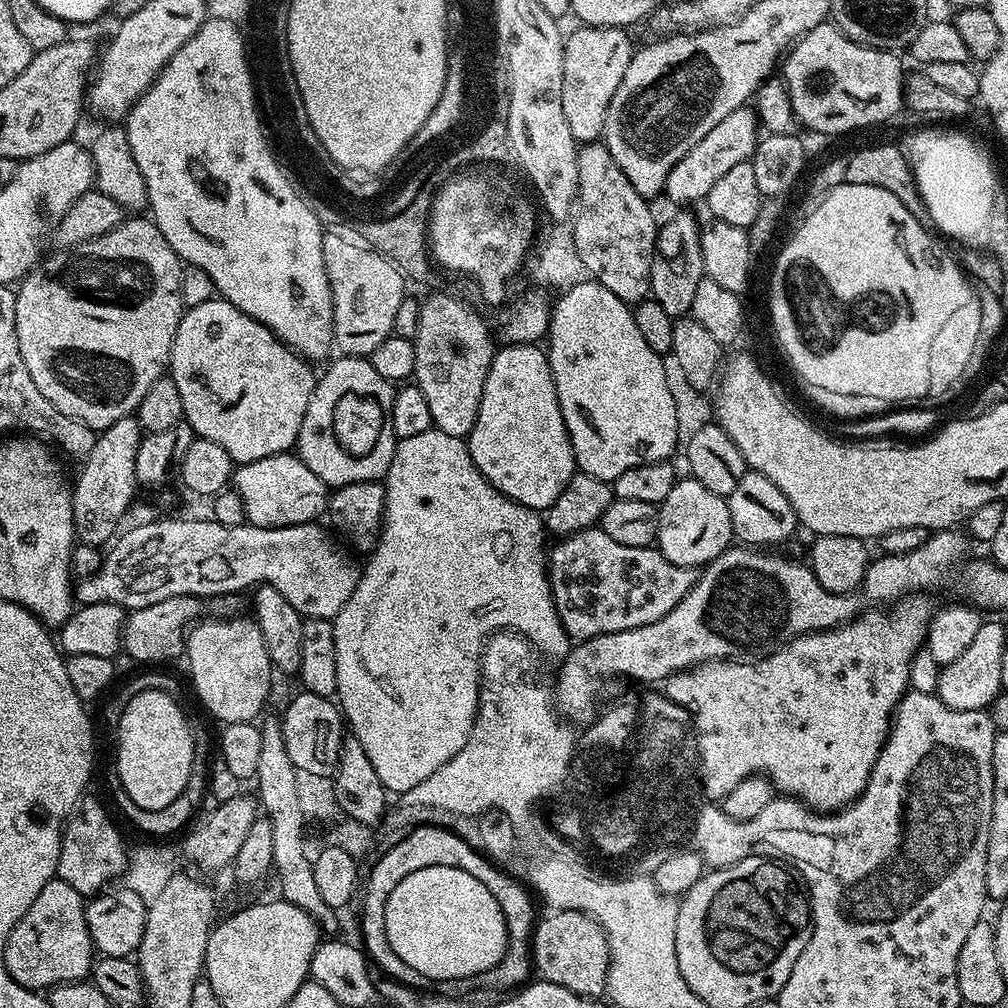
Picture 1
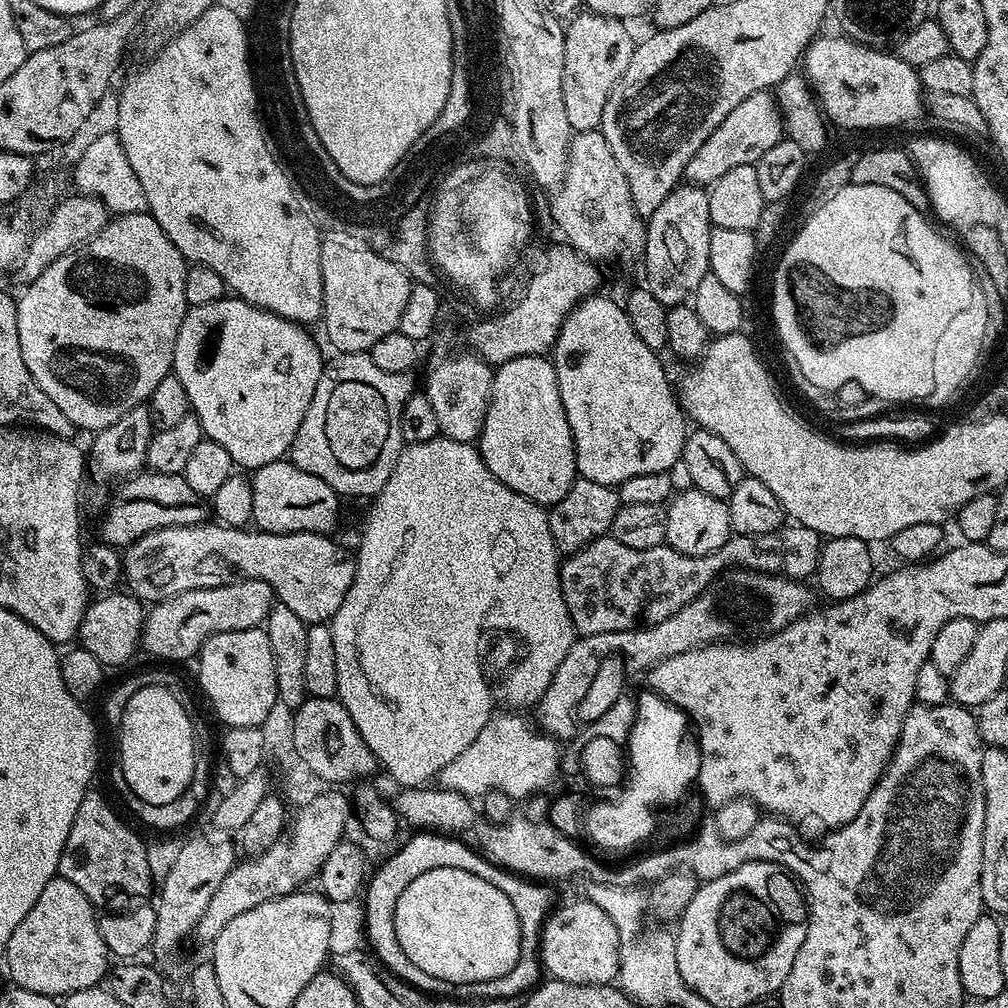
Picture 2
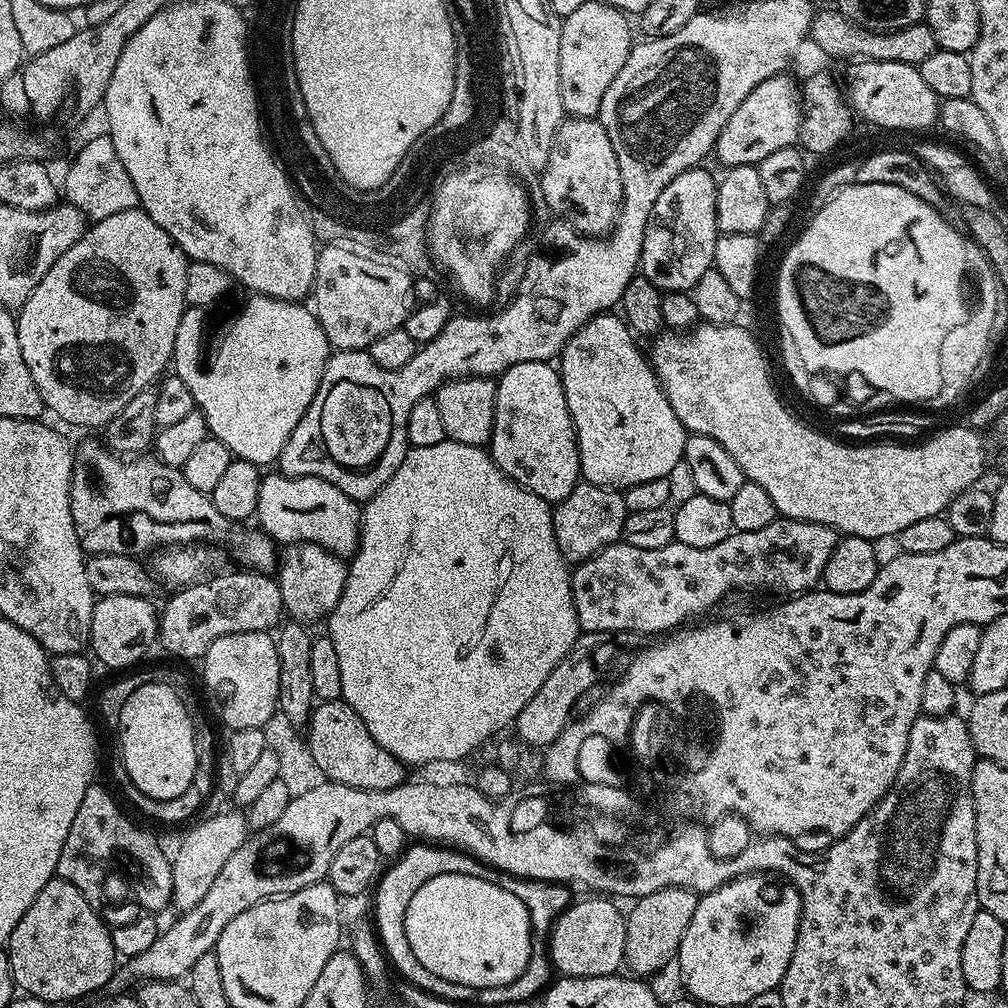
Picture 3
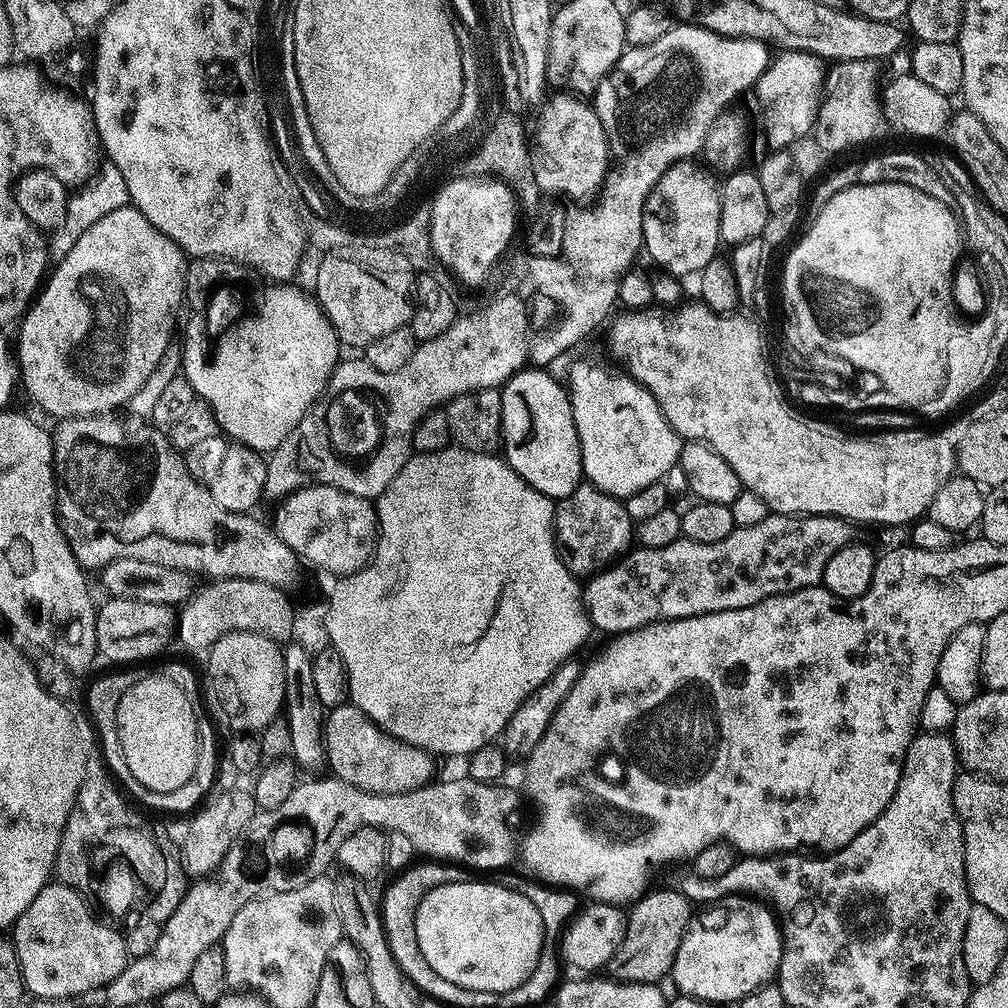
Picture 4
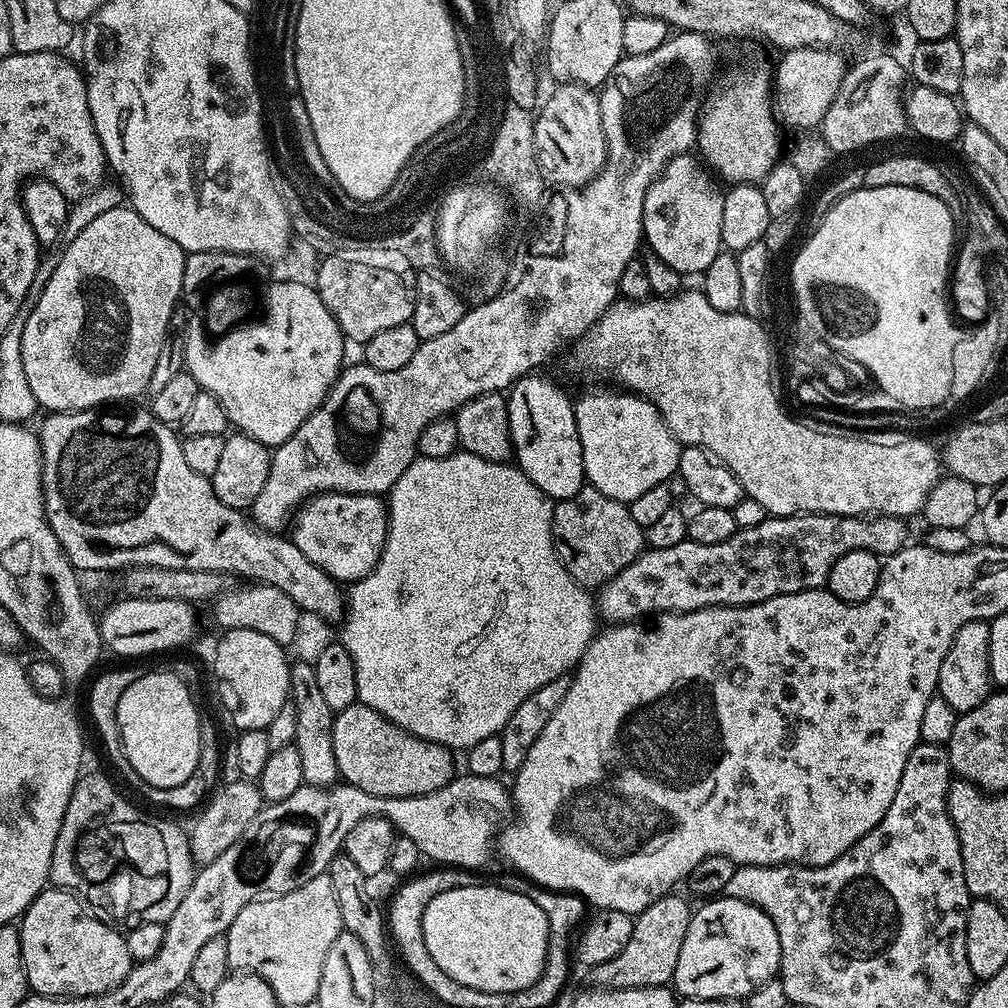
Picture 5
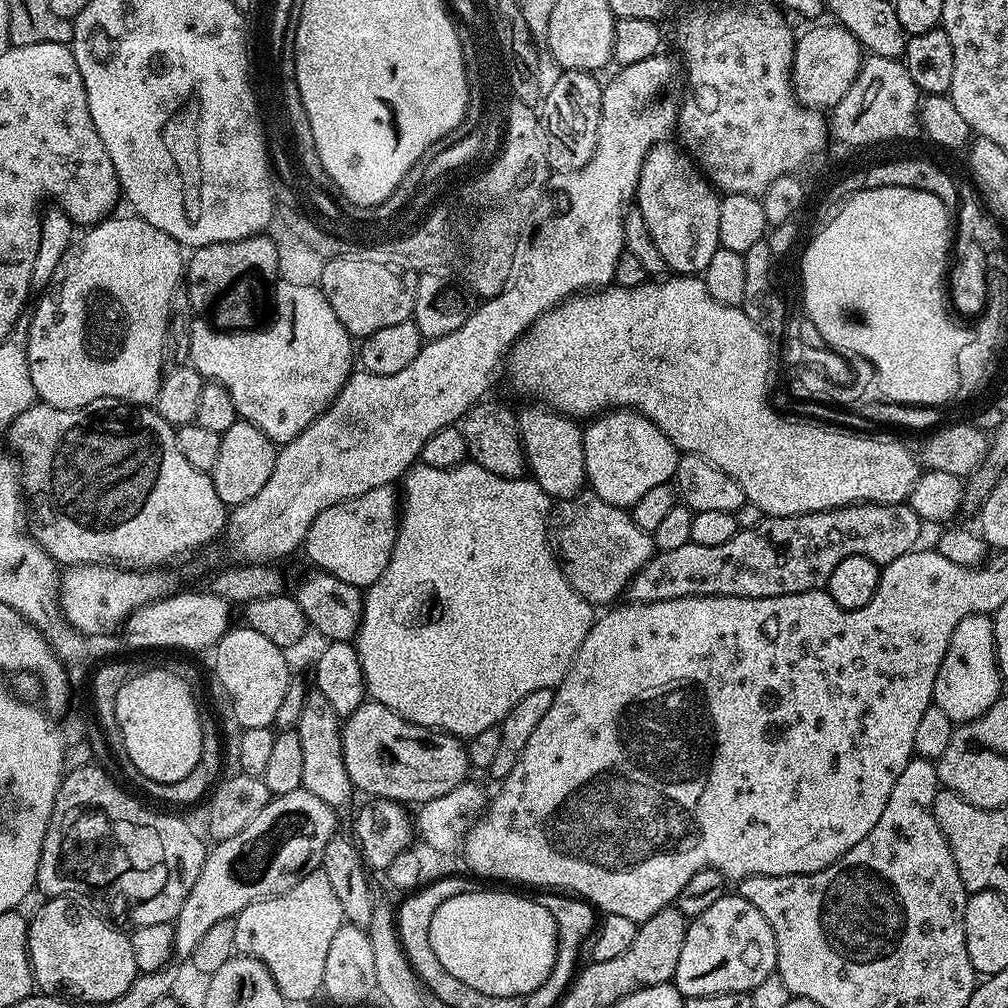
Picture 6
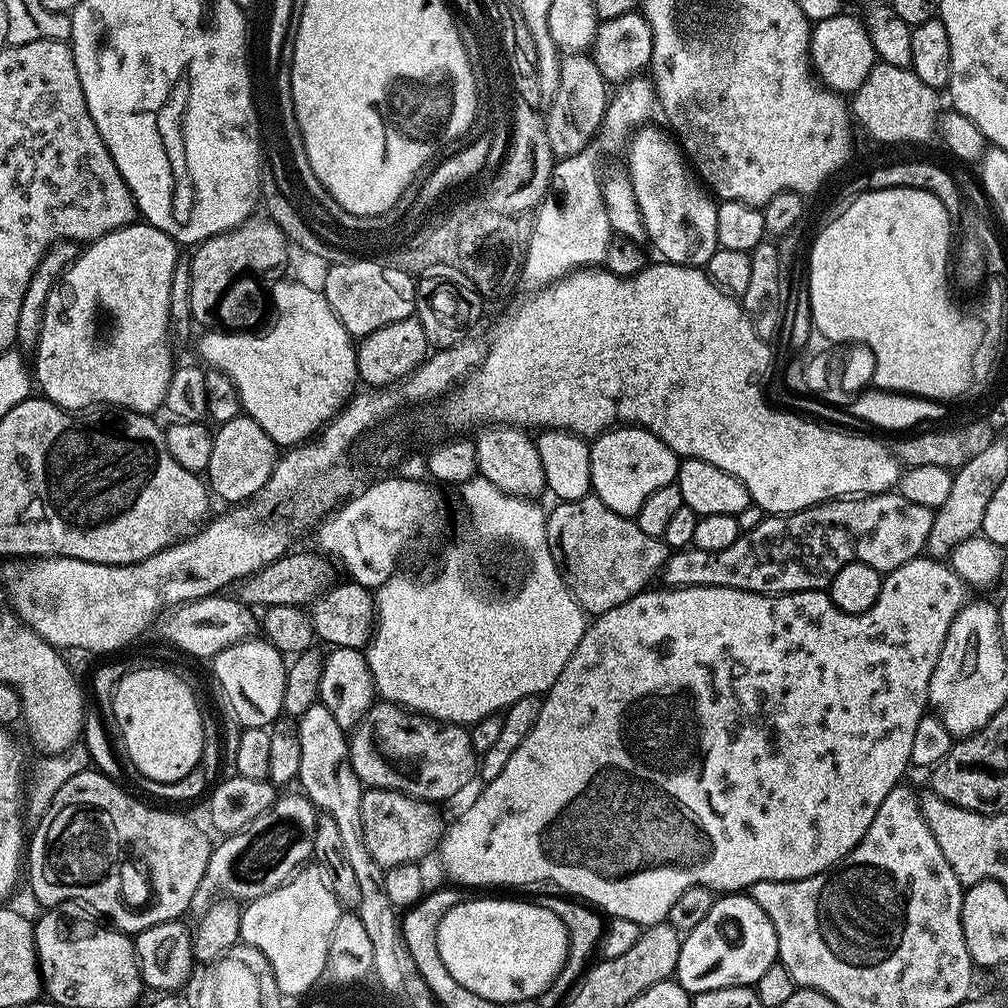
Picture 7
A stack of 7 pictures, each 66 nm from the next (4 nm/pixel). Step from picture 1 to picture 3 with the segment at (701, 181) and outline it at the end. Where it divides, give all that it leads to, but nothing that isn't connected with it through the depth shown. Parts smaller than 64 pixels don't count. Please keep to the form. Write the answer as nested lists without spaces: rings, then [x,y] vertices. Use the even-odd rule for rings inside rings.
[[[788,74],[771,76],[746,98],[742,98],[742,106],[730,114],[730,122],[722,126],[722,130],[716,139],[714,156],[724,163],[725,169],[730,169],[736,164],[755,164],[759,165],[774,150],[793,147],[800,139],[800,118],[802,115],[802,88],[799,83],[788,77]]]

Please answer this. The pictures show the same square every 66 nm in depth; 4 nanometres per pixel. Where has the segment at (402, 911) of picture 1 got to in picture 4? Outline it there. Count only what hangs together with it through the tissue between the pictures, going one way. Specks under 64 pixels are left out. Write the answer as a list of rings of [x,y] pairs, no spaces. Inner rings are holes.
[[[467,878],[430,890],[417,908],[416,926],[418,950],[422,950],[422,958],[430,970],[434,970],[434,974],[442,974],[446,982],[466,990],[505,992],[514,990],[514,986],[522,986],[522,982],[530,978],[534,966],[538,966],[544,945],[542,914],[538,914],[534,902],[514,890],[508,890],[506,886],[488,880]]]

